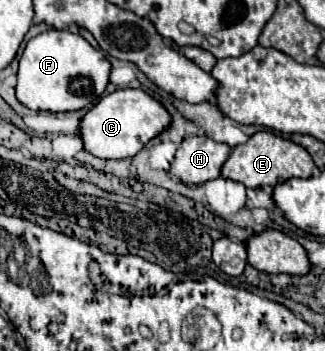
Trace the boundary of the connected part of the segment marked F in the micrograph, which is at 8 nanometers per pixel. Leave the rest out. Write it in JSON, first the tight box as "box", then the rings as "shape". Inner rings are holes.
{"box":[17,29,111,111],"shape":[[[51,29],[29,39],[25,45],[19,59],[17,99],[33,111],[79,111],[95,105],[103,97],[109,85],[109,75],[111,63],[101,49],[93,47],[79,33],[71,33],[69,29]]]}

